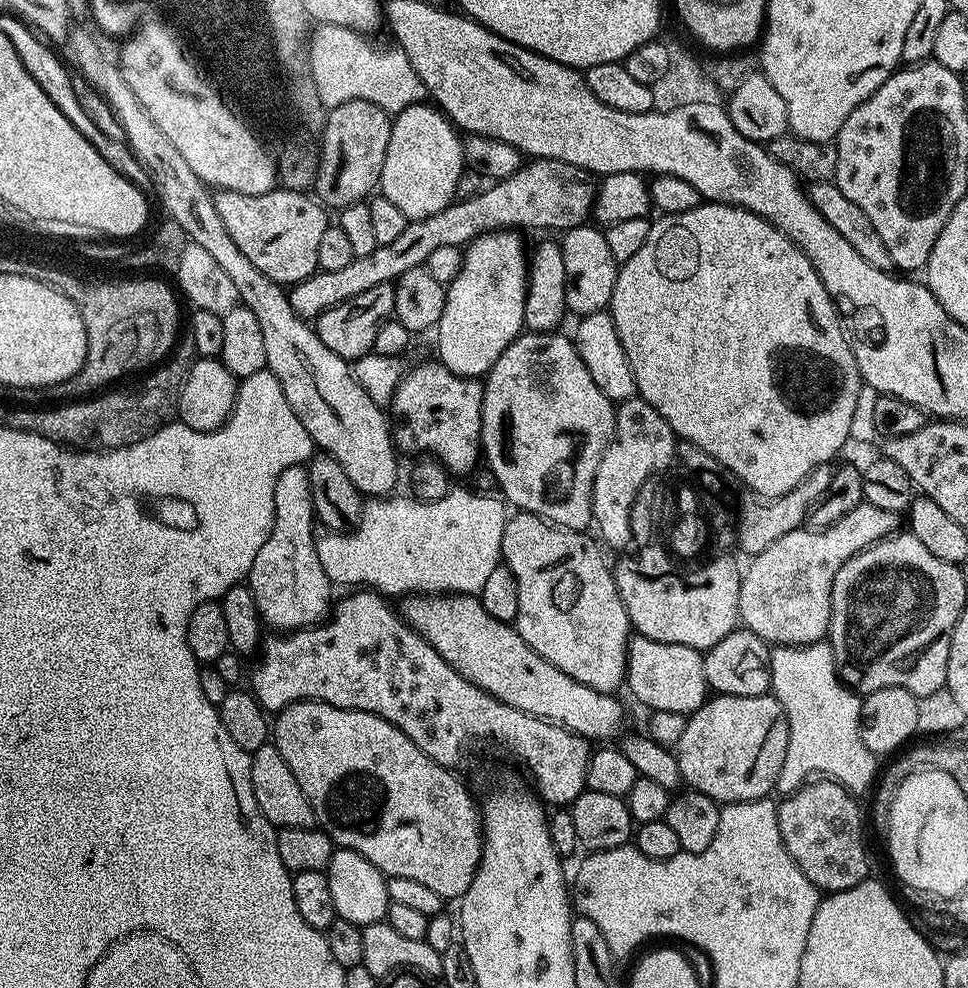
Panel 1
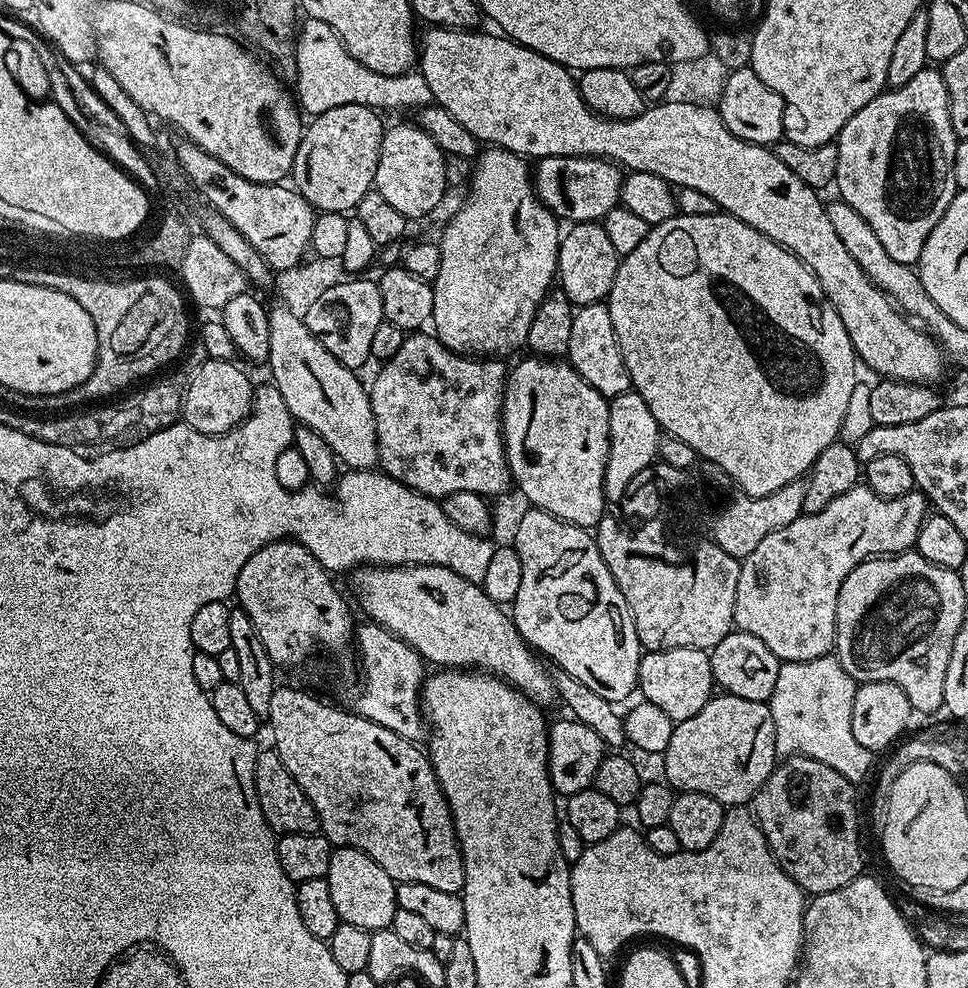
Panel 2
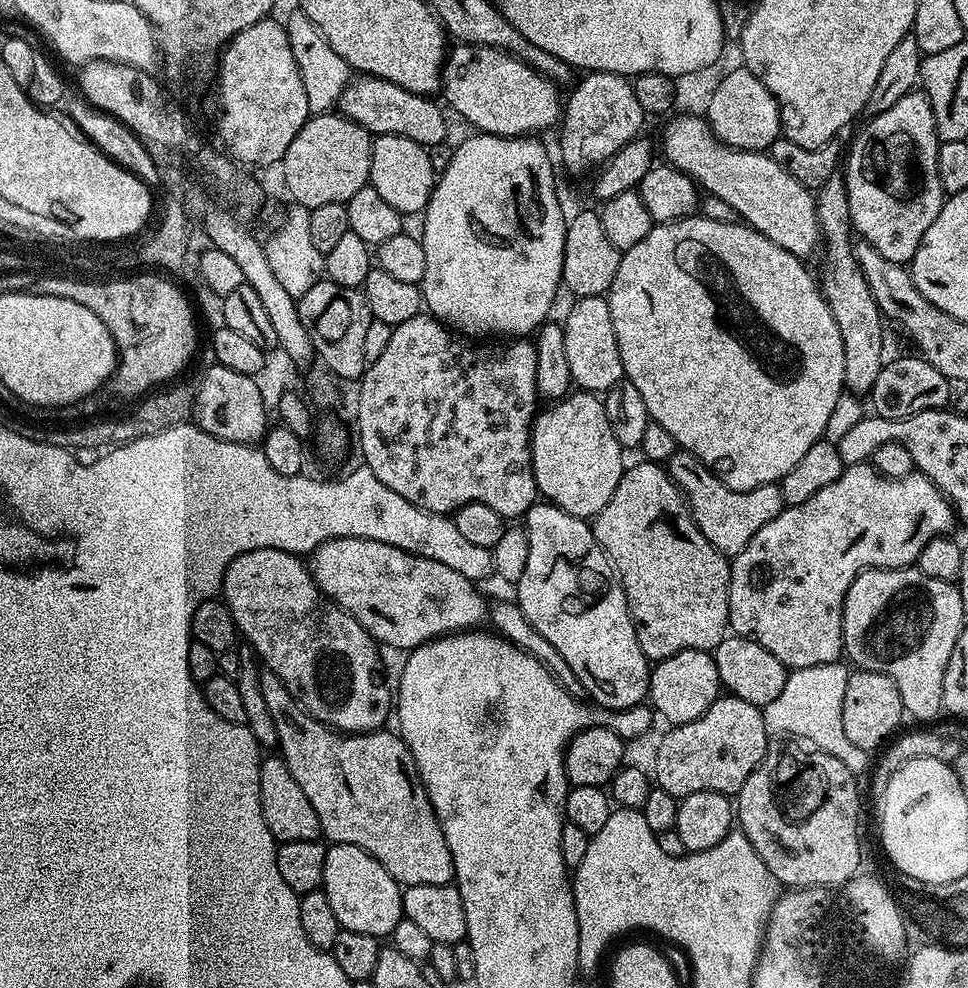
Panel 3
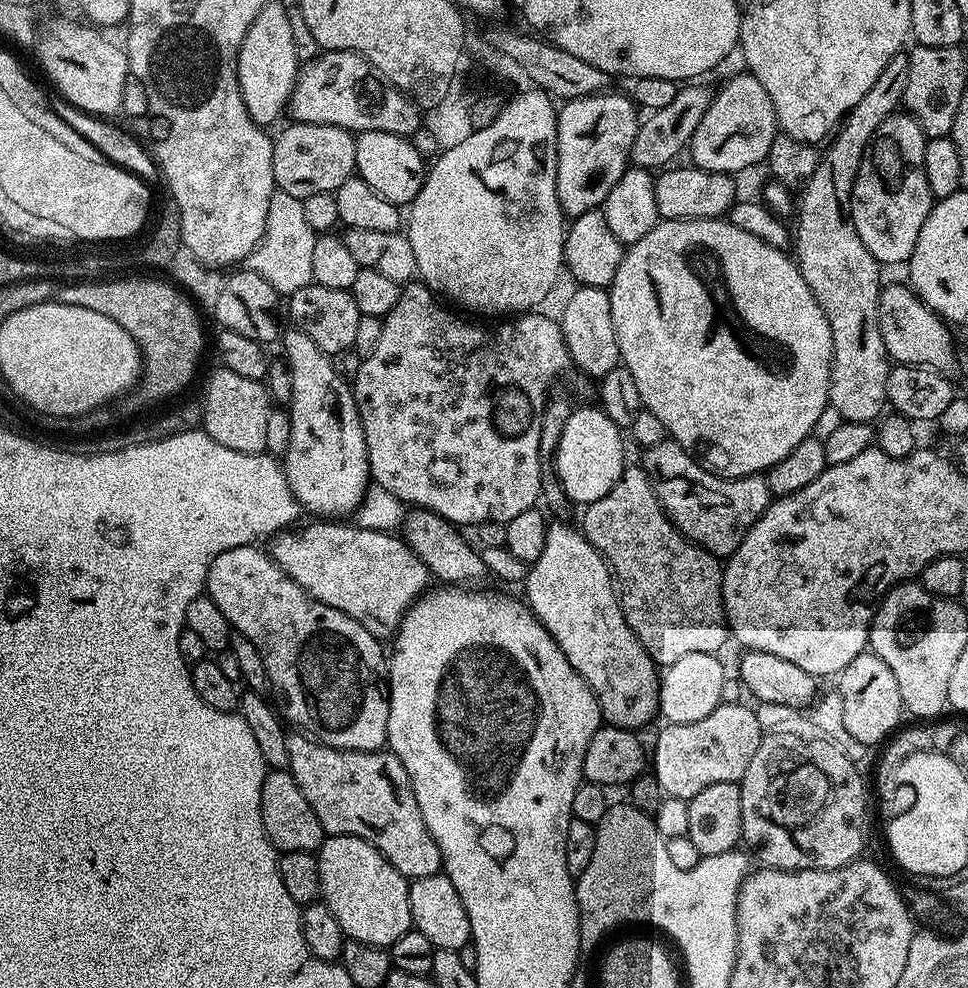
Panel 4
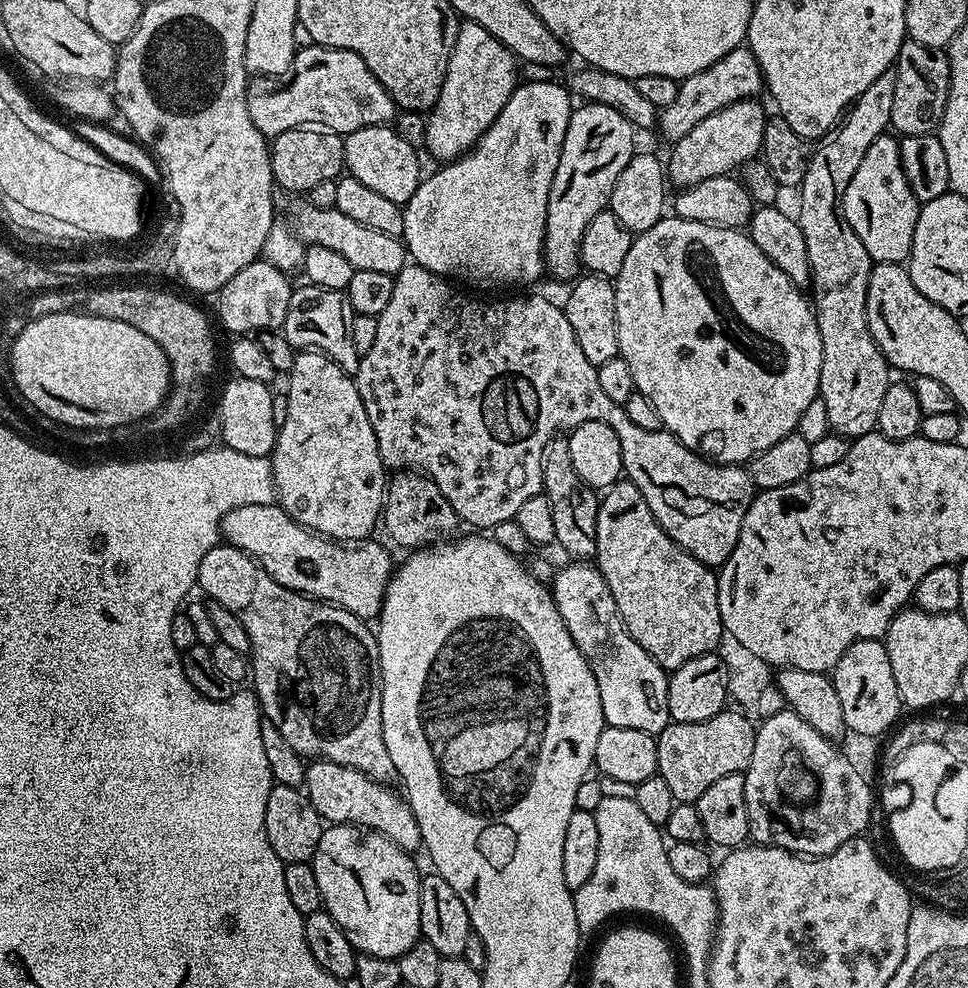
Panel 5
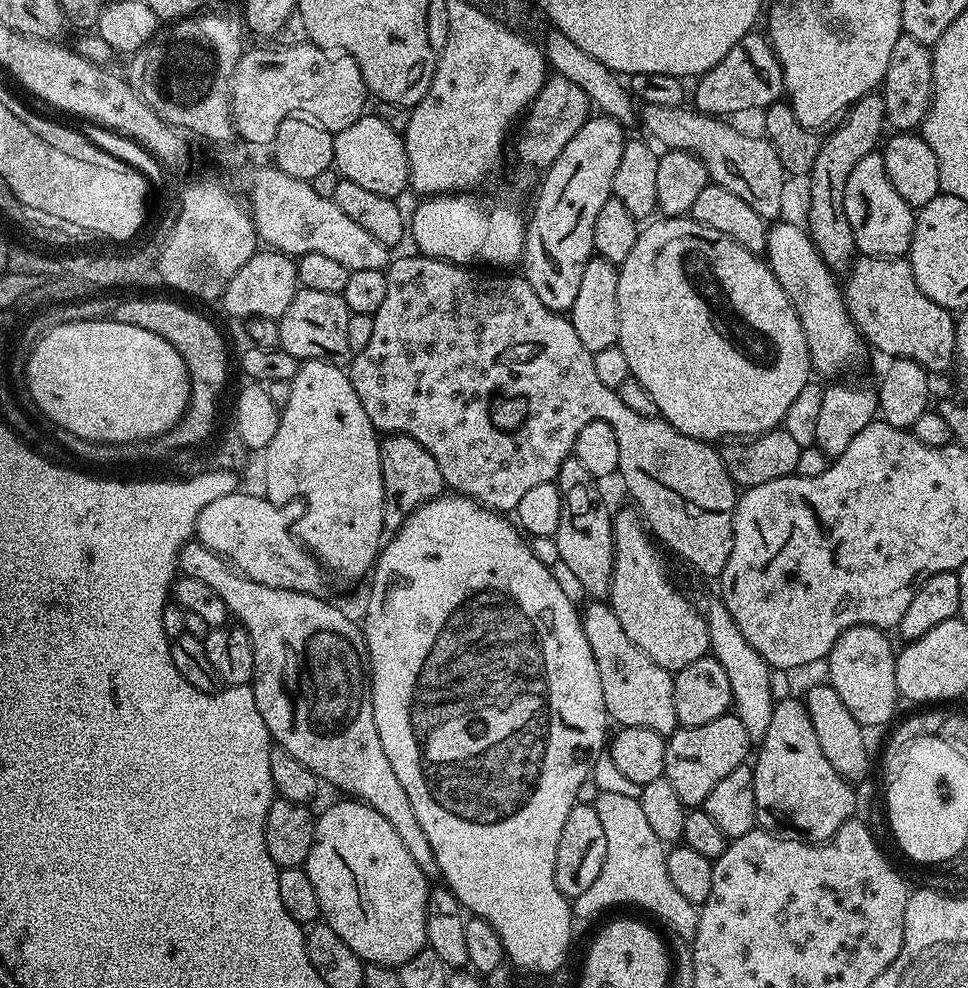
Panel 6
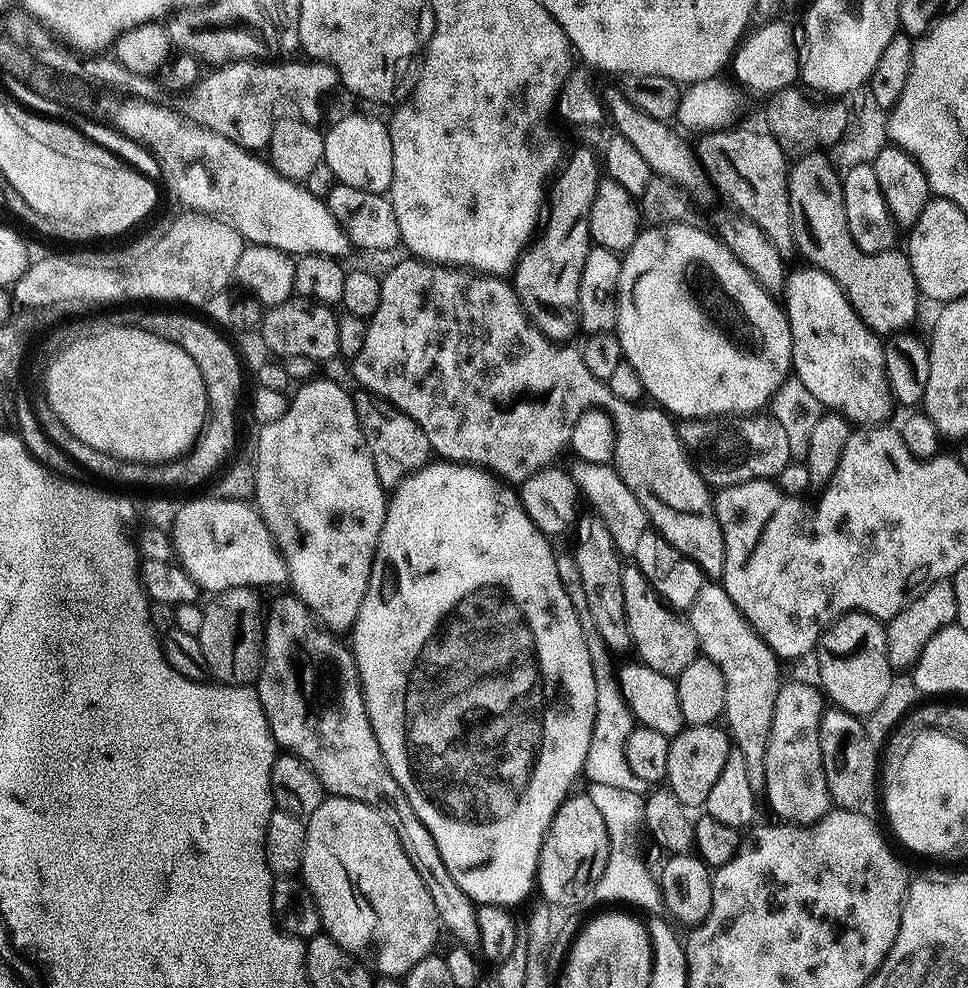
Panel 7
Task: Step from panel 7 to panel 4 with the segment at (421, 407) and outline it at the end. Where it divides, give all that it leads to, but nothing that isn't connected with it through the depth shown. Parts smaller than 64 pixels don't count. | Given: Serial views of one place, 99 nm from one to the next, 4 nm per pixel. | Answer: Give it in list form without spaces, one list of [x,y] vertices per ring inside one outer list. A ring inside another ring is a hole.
[[[409,282],[400,290],[398,302],[394,302],[394,310],[390,310],[383,317],[382,335],[374,350],[359,361],[350,387],[358,414],[362,422],[362,434],[366,434],[366,454],[368,455],[368,471],[375,487],[390,490],[408,506],[425,508],[442,518],[446,518],[454,525],[484,524],[489,520],[492,524],[503,526],[522,514],[522,510],[537,507],[541,499],[540,494],[540,435],[542,434],[542,414],[544,403],[548,401],[552,383],[563,374],[567,368],[573,367],[573,362],[568,350],[564,335],[559,323],[546,318],[539,310],[513,315],[505,319],[505,324],[496,324],[487,328],[484,324],[471,324],[468,320],[459,320],[452,312],[440,308],[441,301],[431,288],[422,282]],[[671,438],[658,442],[658,446],[643,449],[642,455],[644,455],[642,461],[644,472],[650,478],[654,494],[663,506],[665,514],[671,518],[672,525],[686,539],[700,548],[705,548],[717,558],[727,558],[736,553],[738,546],[742,546],[746,534],[754,526],[754,522],[758,522],[760,515],[768,509],[774,499],[763,475],[744,476],[741,480],[724,480],[702,467],[695,456],[690,455],[681,444],[677,444]]]

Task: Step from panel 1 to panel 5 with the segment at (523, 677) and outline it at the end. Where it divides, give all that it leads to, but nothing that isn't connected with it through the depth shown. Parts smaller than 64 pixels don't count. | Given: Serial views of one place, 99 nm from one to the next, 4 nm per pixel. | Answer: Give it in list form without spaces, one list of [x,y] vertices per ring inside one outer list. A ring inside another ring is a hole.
[[[276,502],[238,506],[230,510],[224,515],[222,536],[227,543],[233,544],[238,550],[242,550],[252,559],[257,560],[266,570],[266,574],[274,578],[274,582],[300,592],[303,596],[311,596],[324,601],[325,604],[334,604],[354,614],[359,620],[372,622],[379,617],[386,586],[394,571],[394,560],[392,564],[391,554],[376,541],[376,538],[359,542],[341,542],[321,536],[319,532],[301,526],[285,508],[281,508]]]

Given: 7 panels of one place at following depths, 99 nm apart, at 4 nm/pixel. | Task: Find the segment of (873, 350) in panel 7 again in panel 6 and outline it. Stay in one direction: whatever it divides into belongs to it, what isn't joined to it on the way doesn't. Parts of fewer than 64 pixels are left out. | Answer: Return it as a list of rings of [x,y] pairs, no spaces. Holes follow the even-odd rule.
[[[786,218],[777,219],[768,229],[764,252],[768,269],[774,274],[774,278],[778,278],[782,290],[786,290],[802,322],[813,373],[817,377],[836,378],[839,377],[836,376],[839,372],[854,367],[864,356],[865,341],[850,318],[841,285],[838,282],[836,284],[832,269],[826,266],[826,262],[818,254],[807,227]]]

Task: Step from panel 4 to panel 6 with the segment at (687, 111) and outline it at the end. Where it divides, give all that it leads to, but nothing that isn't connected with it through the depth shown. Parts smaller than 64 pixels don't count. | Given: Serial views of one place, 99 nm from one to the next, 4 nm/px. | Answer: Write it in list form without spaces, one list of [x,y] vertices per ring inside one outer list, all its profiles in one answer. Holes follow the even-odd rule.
[[[753,30],[747,36],[743,36],[714,66],[695,81],[696,84],[696,111],[708,116],[732,118],[735,112],[744,112],[747,108],[763,110],[781,99],[784,91],[784,79],[778,58],[774,54],[767,35]]]

